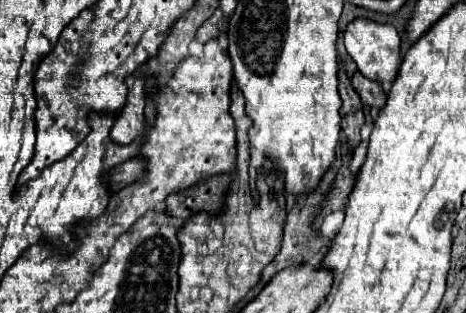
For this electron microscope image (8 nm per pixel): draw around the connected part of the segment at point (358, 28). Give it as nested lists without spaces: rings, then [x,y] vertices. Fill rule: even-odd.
[[[357,17],[347,25],[347,29],[343,33],[343,43],[345,43],[347,53],[351,55],[351,59],[357,63],[359,71],[367,79],[377,81],[377,83],[395,79],[399,65],[401,65],[401,55],[399,55],[401,53],[401,39],[399,39],[397,29],[391,23],[375,23],[365,17]]]

